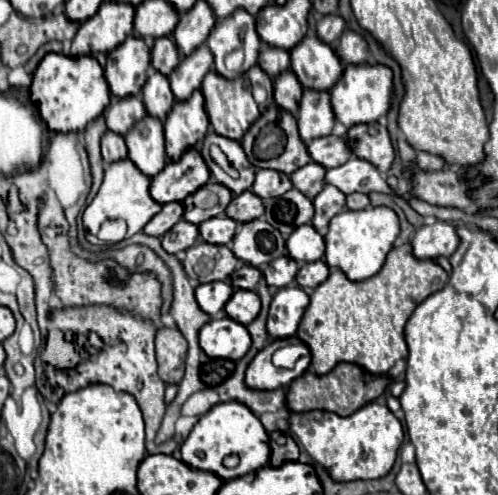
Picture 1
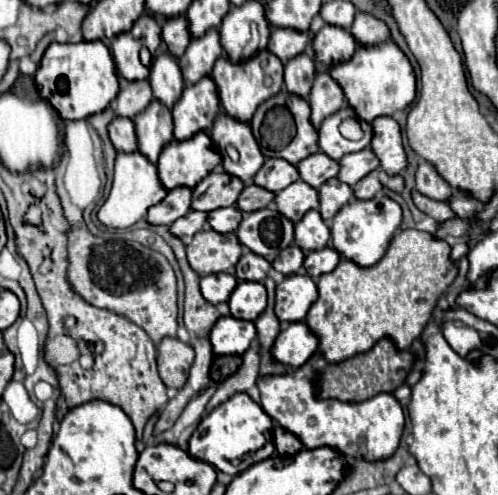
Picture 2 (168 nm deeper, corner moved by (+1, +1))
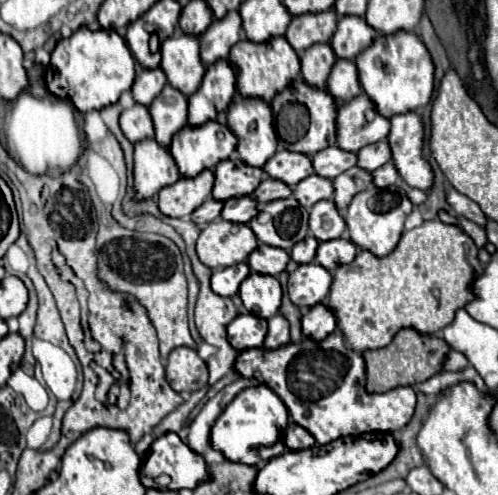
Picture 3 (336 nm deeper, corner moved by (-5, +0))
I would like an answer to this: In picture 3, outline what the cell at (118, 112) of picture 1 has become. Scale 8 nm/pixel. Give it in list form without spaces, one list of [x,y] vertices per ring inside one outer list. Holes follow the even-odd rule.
[[[161,68],[143,70],[143,72],[135,78],[135,82],[133,82],[133,88],[131,88],[133,100],[135,100],[137,104],[149,106],[149,104],[155,100],[155,96],[161,94],[161,90],[163,90],[165,84],[167,84],[167,78],[165,78],[165,74],[161,72]]]

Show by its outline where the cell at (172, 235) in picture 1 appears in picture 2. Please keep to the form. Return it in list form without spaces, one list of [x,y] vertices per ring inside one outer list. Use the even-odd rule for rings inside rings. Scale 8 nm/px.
[[[189,211],[187,215],[183,215],[181,219],[177,219],[173,225],[171,225],[171,233],[175,237],[183,237],[183,235],[195,235],[197,231],[203,229],[207,221],[207,213],[203,211]]]

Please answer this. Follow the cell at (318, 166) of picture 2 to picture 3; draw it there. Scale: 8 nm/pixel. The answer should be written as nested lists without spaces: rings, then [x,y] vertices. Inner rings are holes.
[[[329,146],[329,148],[321,150],[321,152],[317,152],[311,158],[311,162],[313,162],[313,168],[315,168],[315,172],[319,176],[333,180],[335,176],[339,176],[345,170],[353,168],[357,164],[357,156],[353,152],[345,152],[345,150],[337,148],[337,146]]]

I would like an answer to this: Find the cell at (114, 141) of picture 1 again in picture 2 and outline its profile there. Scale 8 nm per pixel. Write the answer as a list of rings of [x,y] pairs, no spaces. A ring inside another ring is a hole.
[[[115,117],[109,123],[109,137],[117,151],[137,151],[137,135],[135,135],[135,123],[129,117]]]

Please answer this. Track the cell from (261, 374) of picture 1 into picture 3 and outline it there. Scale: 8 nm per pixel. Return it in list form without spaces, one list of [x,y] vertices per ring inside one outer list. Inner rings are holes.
[[[317,304],[313,308],[309,308],[303,318],[301,318],[301,332],[303,336],[307,338],[315,338],[317,342],[327,338],[329,332],[335,332],[335,316],[333,312],[323,306],[323,304]]]

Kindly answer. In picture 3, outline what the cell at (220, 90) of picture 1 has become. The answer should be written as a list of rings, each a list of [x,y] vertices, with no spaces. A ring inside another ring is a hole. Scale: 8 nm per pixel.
[[[279,36],[273,38],[269,44],[253,44],[249,40],[241,40],[231,48],[229,54],[229,64],[235,68],[237,76],[237,90],[243,98],[259,98],[263,102],[271,102],[271,98],[287,88],[293,80],[293,76],[299,74],[299,56],[295,50],[289,46],[289,42]]]

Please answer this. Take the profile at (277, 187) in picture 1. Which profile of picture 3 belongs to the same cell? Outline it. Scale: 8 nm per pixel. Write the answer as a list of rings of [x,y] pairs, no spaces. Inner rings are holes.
[[[279,150],[275,152],[273,158],[267,160],[263,166],[263,172],[269,178],[285,182],[289,188],[295,188],[303,178],[311,176],[315,170],[311,166],[311,158],[299,152],[289,152],[289,150]]]

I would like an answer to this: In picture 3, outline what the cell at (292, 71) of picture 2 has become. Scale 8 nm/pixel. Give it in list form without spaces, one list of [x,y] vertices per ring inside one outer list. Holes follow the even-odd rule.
[[[315,44],[299,54],[301,58],[301,74],[309,86],[323,88],[327,82],[327,74],[335,64],[335,54],[329,44]]]

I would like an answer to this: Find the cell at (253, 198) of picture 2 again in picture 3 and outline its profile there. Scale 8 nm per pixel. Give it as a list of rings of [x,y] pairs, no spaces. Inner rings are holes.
[[[263,178],[263,182],[257,186],[257,190],[251,194],[257,202],[271,202],[271,200],[281,200],[289,198],[293,192],[287,184],[273,180],[273,178]]]

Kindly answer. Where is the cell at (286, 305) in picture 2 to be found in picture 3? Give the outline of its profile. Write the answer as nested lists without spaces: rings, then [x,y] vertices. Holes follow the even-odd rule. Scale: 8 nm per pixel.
[[[319,264],[297,266],[297,270],[289,274],[287,282],[289,298],[297,308],[311,308],[321,304],[327,298],[329,286],[331,286],[331,276]]]

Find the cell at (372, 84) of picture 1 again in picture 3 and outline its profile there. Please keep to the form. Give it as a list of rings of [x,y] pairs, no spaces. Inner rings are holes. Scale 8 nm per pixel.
[[[397,32],[393,36],[379,34],[375,42],[355,58],[359,70],[359,82],[363,92],[375,102],[375,110],[385,118],[393,114],[413,112],[425,106],[433,96],[433,62],[423,42],[409,32]]]

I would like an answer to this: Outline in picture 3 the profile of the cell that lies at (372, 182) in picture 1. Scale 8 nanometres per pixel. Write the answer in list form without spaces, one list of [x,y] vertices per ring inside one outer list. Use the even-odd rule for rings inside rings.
[[[385,140],[369,144],[357,152],[357,166],[367,170],[367,172],[377,170],[379,166],[387,164],[389,160],[391,160],[391,150],[389,150],[389,144]]]

